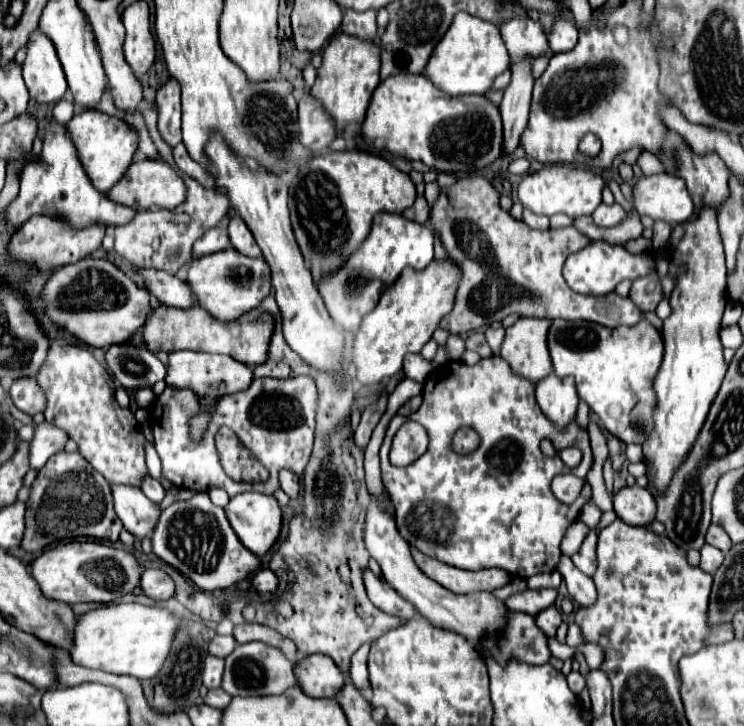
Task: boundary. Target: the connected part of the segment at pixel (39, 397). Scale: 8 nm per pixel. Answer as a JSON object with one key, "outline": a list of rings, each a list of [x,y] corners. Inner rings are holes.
{"outline":[[[19,378],[13,382],[9,396],[13,400],[13,404],[23,410],[25,414],[33,416],[37,412],[45,410],[45,394],[39,388],[35,378]]]}

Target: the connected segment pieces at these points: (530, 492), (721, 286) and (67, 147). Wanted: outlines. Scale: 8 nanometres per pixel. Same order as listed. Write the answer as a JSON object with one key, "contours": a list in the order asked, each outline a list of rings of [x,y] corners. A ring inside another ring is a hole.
{"contours":[[[[501,356],[483,358],[473,366],[463,364],[461,360],[447,362],[435,368],[423,384],[423,404],[411,416],[395,416],[387,428],[383,446],[381,446],[381,476],[383,486],[387,488],[393,508],[399,534],[423,554],[437,558],[445,564],[463,570],[483,570],[483,568],[501,568],[511,576],[529,578],[541,572],[551,572],[557,568],[561,558],[561,538],[571,522],[577,520],[581,506],[591,498],[591,486],[585,484],[579,498],[573,504],[561,504],[551,492],[551,480],[555,474],[573,472],[579,478],[585,478],[593,464],[589,436],[577,424],[567,426],[565,430],[555,430],[555,426],[543,416],[541,408],[535,402],[535,386],[511,372],[507,362]],[[407,420],[419,422],[429,434],[427,452],[405,468],[389,464],[389,448],[395,432]],[[459,428],[473,428],[481,444],[469,454],[457,454],[451,446],[453,436]],[[543,438],[551,438],[555,456],[545,456],[539,448]],[[575,446],[583,452],[583,460],[577,468],[567,468],[559,452],[563,448]]],[[[703,209],[703,214],[695,220],[695,222],[689,222],[687,226],[675,226],[673,232],[671,232],[671,238],[667,242],[667,250],[671,252],[673,260],[677,260],[679,264],[687,264],[687,272],[679,276],[675,288],[673,288],[673,294],[669,298],[671,302],[671,316],[663,322],[663,344],[665,344],[665,354],[663,354],[663,364],[653,380],[653,390],[655,390],[655,410],[653,410],[653,430],[651,434],[647,434],[645,442],[643,442],[643,462],[649,466],[649,472],[647,472],[647,478],[649,478],[649,488],[653,488],[659,496],[663,496],[667,492],[667,486],[671,484],[671,478],[675,476],[675,472],[679,470],[679,466],[685,462],[687,454],[691,452],[691,446],[695,444],[695,438],[699,436],[699,430],[703,428],[703,422],[707,420],[707,410],[711,408],[711,402],[715,400],[715,394],[719,392],[719,386],[725,378],[725,372],[727,372],[727,362],[723,360],[723,346],[719,342],[719,328],[721,328],[721,316],[723,316],[723,310],[725,310],[725,276],[727,276],[727,270],[725,270],[725,254],[723,254],[723,244],[721,244],[721,237],[718,229],[717,212],[711,209]]],[[[51,118],[43,134],[43,150],[35,160],[31,160],[23,168],[21,190],[7,208],[7,218],[15,226],[21,226],[35,214],[51,214],[51,216],[63,214],[73,226],[87,226],[89,222],[101,222],[105,226],[121,226],[135,216],[135,210],[117,204],[107,194],[95,190],[89,176],[85,174],[85,168],[81,166],[81,158],[77,154],[77,148],[71,140],[67,126]]]]}

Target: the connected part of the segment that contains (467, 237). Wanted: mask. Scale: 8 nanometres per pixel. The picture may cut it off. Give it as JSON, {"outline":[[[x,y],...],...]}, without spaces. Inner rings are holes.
{"outline":[[[483,176],[461,178],[441,188],[431,206],[429,224],[439,234],[447,256],[459,266],[461,280],[455,294],[453,310],[443,316],[441,328],[451,334],[463,334],[503,320],[509,314],[533,318],[589,320],[607,328],[621,324],[635,326],[643,318],[637,306],[617,296],[585,296],[567,288],[561,268],[569,254],[583,250],[591,240],[573,226],[559,230],[531,230],[525,222],[517,222],[499,204],[499,192]]]}

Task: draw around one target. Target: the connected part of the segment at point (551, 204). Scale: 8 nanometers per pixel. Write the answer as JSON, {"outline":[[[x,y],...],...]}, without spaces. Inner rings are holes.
{"outline":[[[551,166],[539,172],[527,174],[517,188],[517,198],[523,204],[523,208],[529,208],[533,214],[553,216],[563,212],[569,218],[579,218],[579,216],[593,214],[595,206],[601,204],[603,186],[605,186],[603,178],[593,174],[591,170],[571,168],[571,166]]]}

